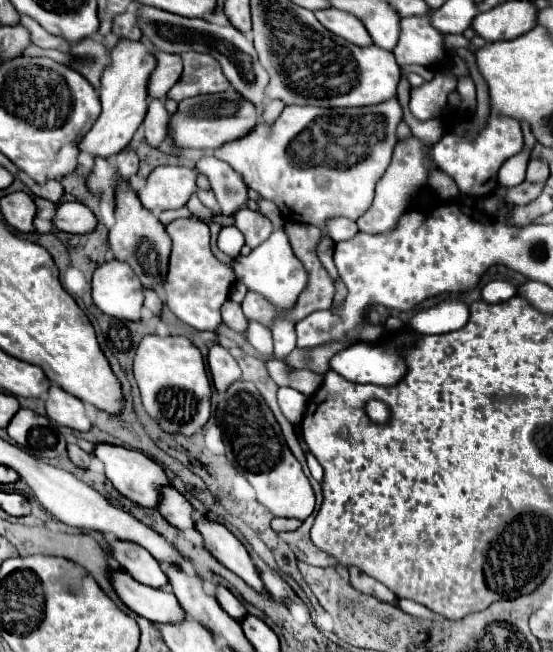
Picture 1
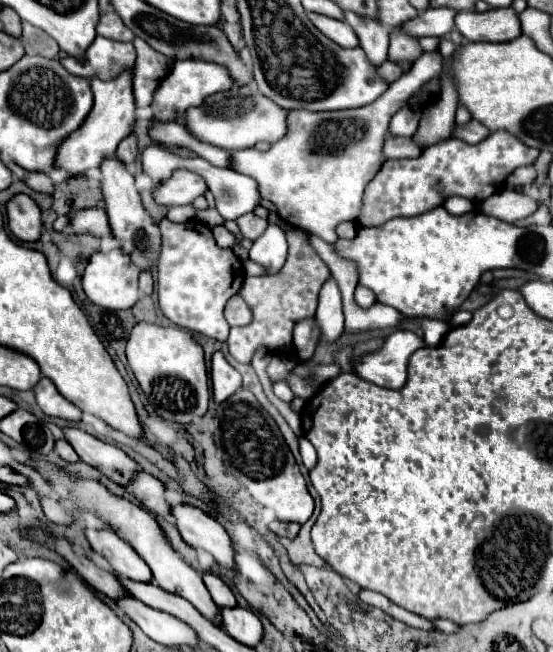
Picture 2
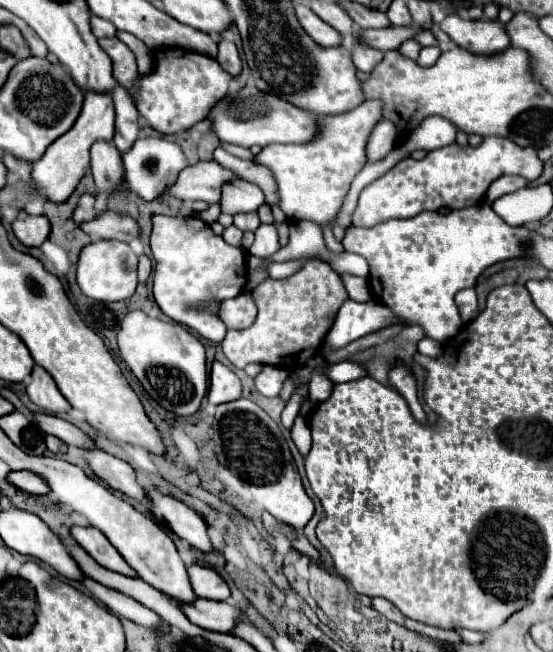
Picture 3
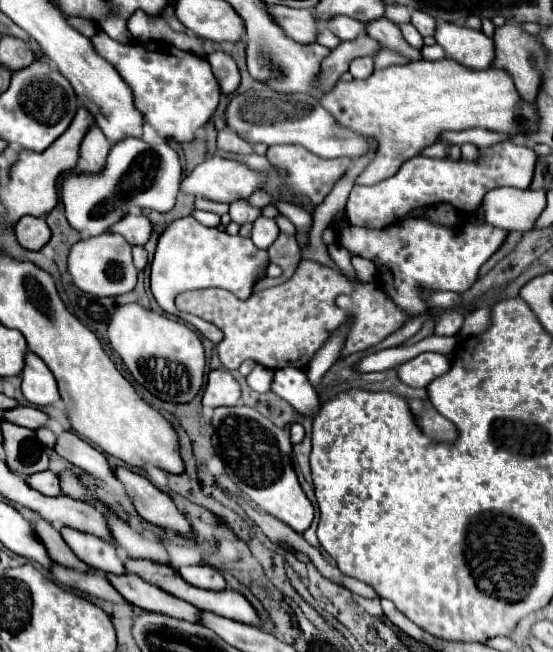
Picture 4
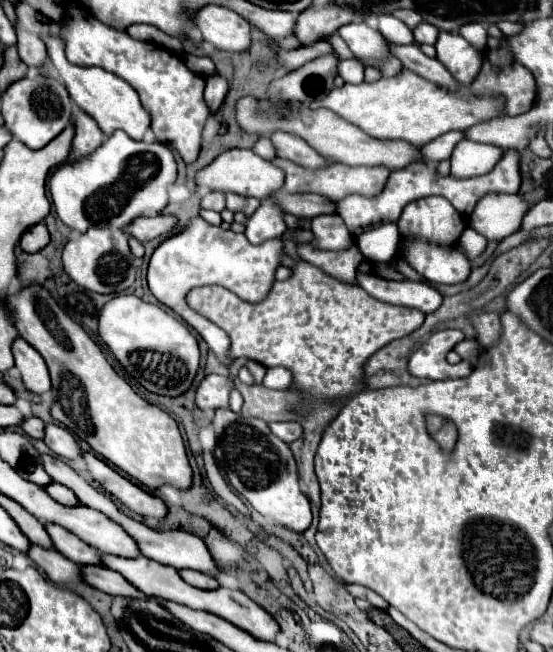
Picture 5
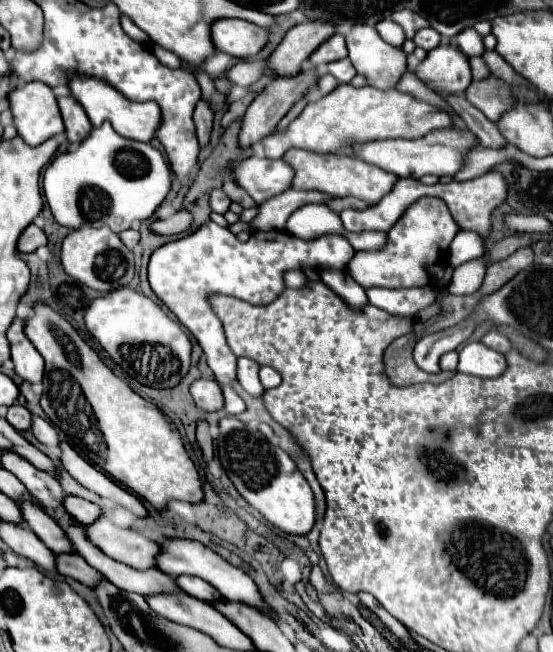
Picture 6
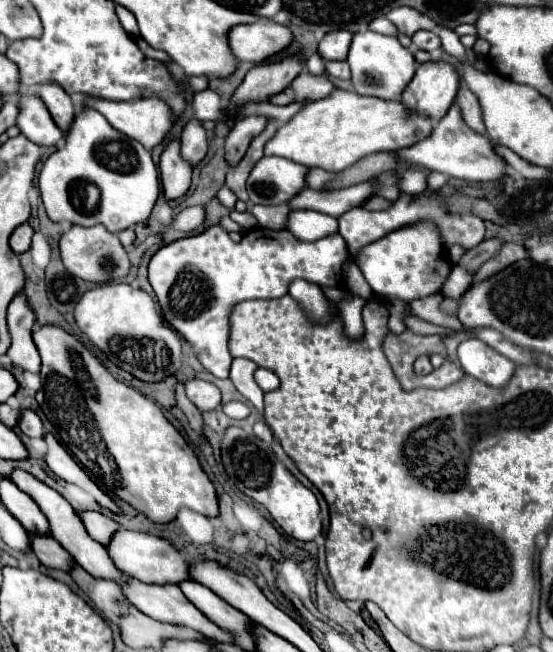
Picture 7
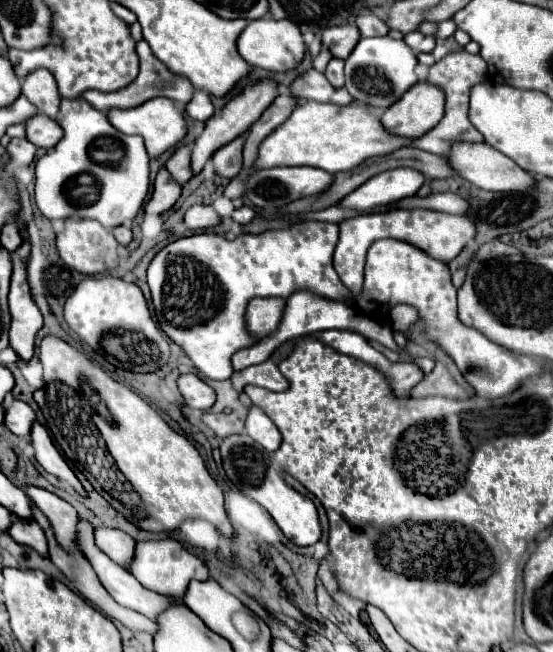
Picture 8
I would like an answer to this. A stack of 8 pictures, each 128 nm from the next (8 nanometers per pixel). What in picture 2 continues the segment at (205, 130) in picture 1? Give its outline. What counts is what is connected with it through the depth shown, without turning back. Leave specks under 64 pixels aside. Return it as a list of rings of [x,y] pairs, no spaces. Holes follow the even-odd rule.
[[[248,86],[212,94],[200,106],[188,108],[184,118],[186,118],[186,128],[194,138],[232,152],[242,148],[252,148],[256,142],[262,140],[274,144],[286,134],[286,110],[278,108],[256,88]]]

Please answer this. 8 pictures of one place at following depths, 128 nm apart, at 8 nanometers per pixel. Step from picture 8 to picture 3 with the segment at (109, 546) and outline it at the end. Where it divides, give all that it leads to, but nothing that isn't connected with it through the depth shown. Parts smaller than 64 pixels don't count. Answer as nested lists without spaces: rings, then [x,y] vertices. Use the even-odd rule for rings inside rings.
[[[8,472],[6,480],[12,486],[16,486],[16,488],[28,492],[28,494],[48,494],[50,492],[46,482],[40,476],[32,474],[32,472]]]

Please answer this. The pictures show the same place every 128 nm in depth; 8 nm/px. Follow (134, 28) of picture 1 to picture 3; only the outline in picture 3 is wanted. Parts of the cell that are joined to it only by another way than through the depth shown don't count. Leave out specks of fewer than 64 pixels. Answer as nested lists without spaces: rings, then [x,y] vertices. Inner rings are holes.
[[[92,16],[92,22],[90,24],[92,24],[92,32],[94,32],[96,38],[102,38],[102,36],[110,36],[112,38],[118,32],[108,20],[102,20],[100,16]]]

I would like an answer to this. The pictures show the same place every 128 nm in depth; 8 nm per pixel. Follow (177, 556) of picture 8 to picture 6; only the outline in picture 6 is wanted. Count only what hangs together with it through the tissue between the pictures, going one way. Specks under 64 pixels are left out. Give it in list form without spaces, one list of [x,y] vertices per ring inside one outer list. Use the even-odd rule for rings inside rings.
[[[100,516],[94,524],[78,526],[86,532],[86,538],[106,556],[138,570],[156,566],[156,554],[160,552],[160,546],[140,532],[114,526],[106,516]]]

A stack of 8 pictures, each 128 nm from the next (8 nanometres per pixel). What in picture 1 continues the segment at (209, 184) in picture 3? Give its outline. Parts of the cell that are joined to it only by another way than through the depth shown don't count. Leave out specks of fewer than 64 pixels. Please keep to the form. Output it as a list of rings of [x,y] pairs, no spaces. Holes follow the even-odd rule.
[[[158,166],[150,172],[146,186],[136,190],[144,208],[182,208],[196,190],[196,172],[182,166]]]

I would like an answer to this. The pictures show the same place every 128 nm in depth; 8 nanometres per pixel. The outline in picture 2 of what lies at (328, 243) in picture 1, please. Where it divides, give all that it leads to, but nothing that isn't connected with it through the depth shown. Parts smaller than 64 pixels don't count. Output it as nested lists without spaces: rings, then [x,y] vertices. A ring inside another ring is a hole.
[[[330,276],[328,282],[320,290],[320,304],[316,310],[318,324],[322,328],[322,336],[334,342],[344,330],[344,314],[342,314],[342,296],[338,282]]]

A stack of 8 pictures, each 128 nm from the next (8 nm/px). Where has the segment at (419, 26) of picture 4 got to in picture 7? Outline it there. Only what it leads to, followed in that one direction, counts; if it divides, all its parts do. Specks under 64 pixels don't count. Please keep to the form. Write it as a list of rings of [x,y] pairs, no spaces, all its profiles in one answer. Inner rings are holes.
[[[418,30],[412,36],[412,44],[414,44],[414,48],[426,50],[426,52],[438,52],[440,50],[440,40],[438,40],[436,32],[430,32],[430,30]]]

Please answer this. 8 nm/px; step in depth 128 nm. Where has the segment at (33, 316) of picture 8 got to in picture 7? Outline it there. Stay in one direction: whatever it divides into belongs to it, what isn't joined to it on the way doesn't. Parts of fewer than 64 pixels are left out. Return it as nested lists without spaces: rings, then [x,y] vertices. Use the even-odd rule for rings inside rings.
[[[16,296],[8,308],[8,330],[12,336],[12,346],[8,356],[14,366],[26,372],[40,372],[40,354],[32,342],[34,312],[22,296]]]

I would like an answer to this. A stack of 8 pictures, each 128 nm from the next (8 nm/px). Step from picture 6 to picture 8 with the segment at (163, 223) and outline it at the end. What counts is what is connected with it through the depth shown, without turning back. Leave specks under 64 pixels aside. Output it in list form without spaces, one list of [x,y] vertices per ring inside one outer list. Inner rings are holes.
[[[192,206],[186,214],[184,214],[184,224],[190,230],[204,230],[204,228],[212,228],[220,222],[220,216],[216,214],[216,210],[212,206]]]

